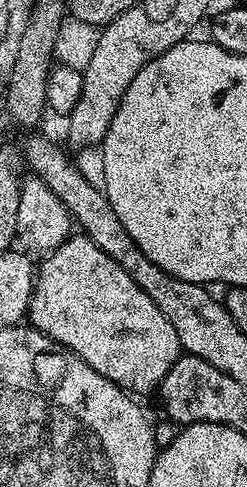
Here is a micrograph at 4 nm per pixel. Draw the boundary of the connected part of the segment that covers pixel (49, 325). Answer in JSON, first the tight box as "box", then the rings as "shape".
{"box":[27,233,182,392],"shape":[[[83,233],[70,234],[64,243],[41,259],[44,260],[41,263],[39,260],[36,267],[36,284],[32,286],[27,322],[41,331],[45,339],[77,355],[90,365],[90,369],[102,373],[102,377],[122,390],[155,392],[182,354],[178,333],[174,333],[174,325],[166,321],[162,309],[158,309],[138,285],[134,285],[130,273],[126,273],[118,261],[106,257],[106,253],[102,253],[102,249]]]}

